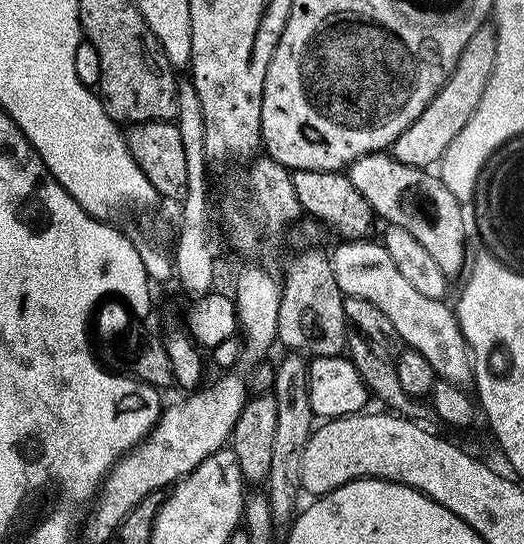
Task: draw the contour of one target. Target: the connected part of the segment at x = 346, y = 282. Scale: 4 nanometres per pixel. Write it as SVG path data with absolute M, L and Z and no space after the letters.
M372 240L344 241L336 250L331 250L332 270L340 292L345 297L366 299L366 303L374 303L374 307L380 308L386 319L394 323L394 331L398 331L401 342L418 351L418 355L423 355L430 367L434 367L437 378L455 385L471 386L474 381L472 353L462 335L453 306L447 300L430 299L420 294L398 271L398 267L394 267L394 259L390 259L386 247L379 240Z

